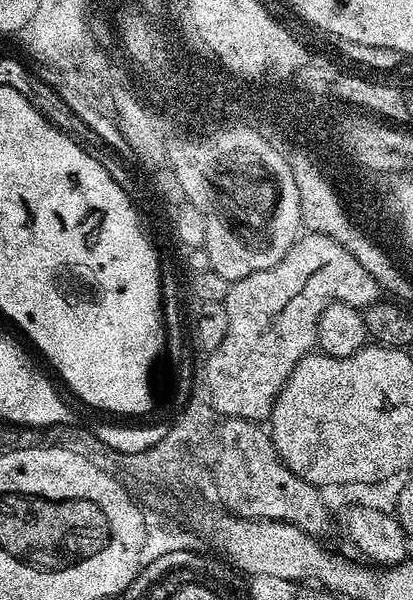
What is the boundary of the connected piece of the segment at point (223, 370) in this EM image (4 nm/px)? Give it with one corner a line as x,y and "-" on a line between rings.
316,232
300,235
289,254
285,254
277,266
269,270
257,270
257,274
249,274
249,278
234,281
221,302
229,318
225,338
221,338
219,345
206,353
207,359
203,364
207,372
207,384
211,384
211,396
215,396
215,404
223,408
223,418
266,421
293,366
297,366
297,362
301,362
301,358
305,358
316,347
317,326
323,311
333,303
365,310
376,303
380,296
378,282
359,265
357,258
353,258
349,250
337,246
333,238

